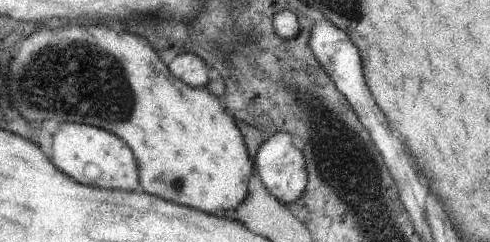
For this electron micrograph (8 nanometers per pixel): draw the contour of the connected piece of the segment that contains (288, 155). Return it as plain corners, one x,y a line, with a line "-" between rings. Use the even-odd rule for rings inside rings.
278,131
271,134
260,146
254,158
254,168
258,173
260,182
264,188
279,203
296,200
304,186
306,186
306,166
304,166
304,156
300,148
296,146
294,138
286,131

